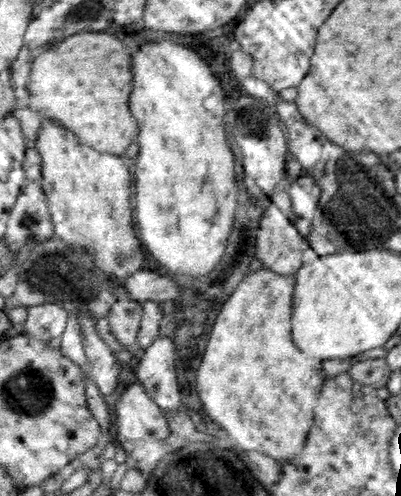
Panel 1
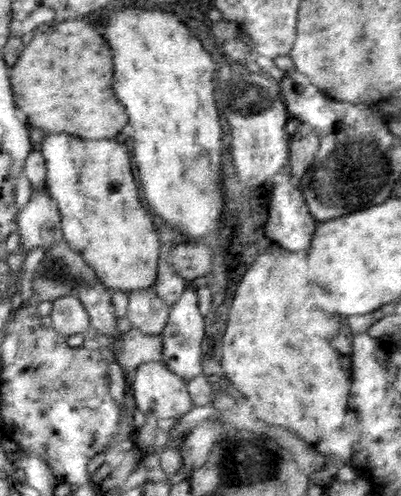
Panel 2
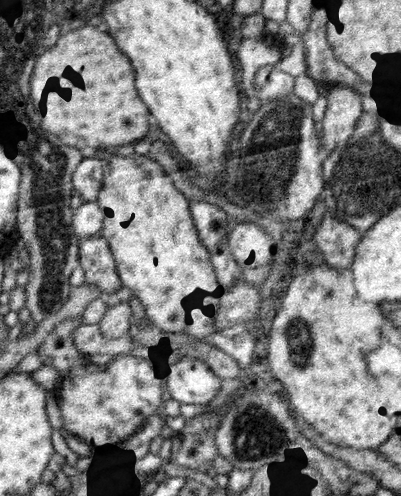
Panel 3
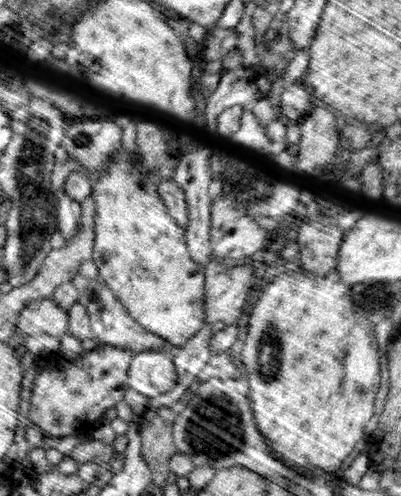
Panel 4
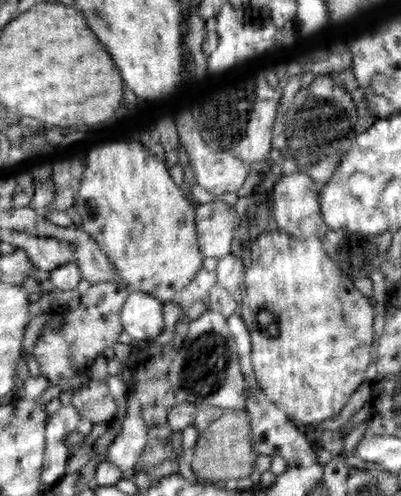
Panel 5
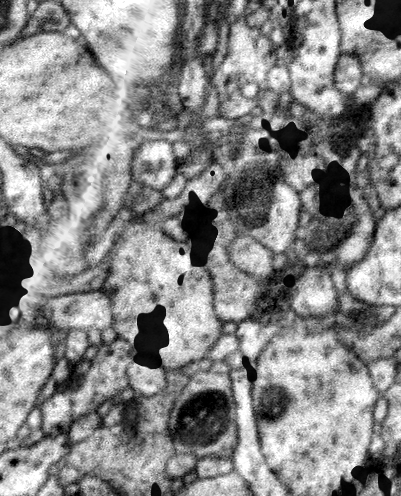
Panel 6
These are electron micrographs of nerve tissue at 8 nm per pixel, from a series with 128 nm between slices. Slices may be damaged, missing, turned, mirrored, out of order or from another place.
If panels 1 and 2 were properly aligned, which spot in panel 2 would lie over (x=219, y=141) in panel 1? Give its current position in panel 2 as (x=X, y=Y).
(x=215, y=114)

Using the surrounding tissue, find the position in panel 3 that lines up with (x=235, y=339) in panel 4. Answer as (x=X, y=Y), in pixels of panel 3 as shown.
(x=265, y=342)

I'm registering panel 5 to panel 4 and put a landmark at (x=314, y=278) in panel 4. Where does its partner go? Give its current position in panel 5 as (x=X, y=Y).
(x=293, y=224)

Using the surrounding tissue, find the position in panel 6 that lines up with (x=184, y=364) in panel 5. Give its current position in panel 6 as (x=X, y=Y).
(x=187, y=422)

